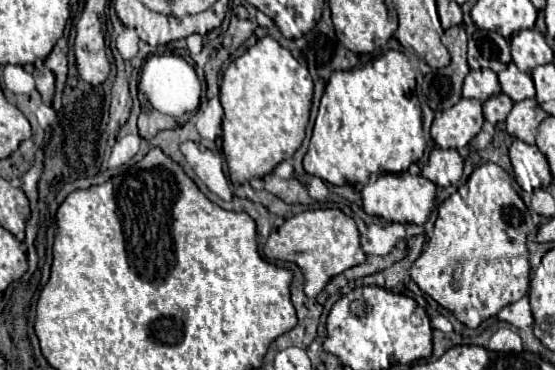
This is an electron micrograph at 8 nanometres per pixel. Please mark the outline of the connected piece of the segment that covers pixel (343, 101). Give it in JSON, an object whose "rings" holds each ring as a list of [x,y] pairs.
{"rings":[[[388,50],[364,66],[335,71],[321,97],[309,151],[303,159],[307,173],[335,186],[365,185],[371,173],[403,173],[423,157],[426,148],[421,129],[421,107],[415,93],[415,71],[411,61],[398,50]]]}

